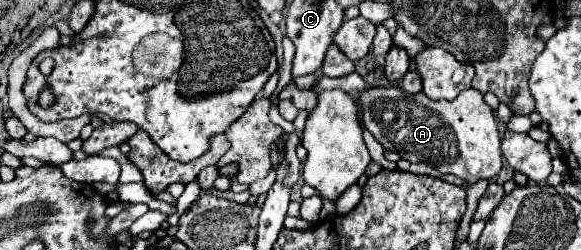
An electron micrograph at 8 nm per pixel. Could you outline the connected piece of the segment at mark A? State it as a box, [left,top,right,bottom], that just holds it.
[358,87,502,185]

